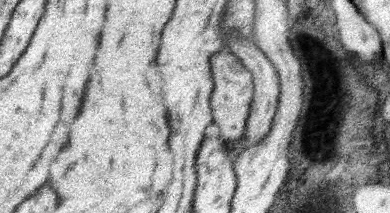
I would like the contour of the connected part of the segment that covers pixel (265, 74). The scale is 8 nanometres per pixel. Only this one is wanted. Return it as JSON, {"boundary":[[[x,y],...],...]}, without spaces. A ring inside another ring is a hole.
{"boundary":[[[236,35],[226,36],[225,50],[232,52],[236,56],[246,69],[252,73],[254,81],[253,98],[249,110],[249,115],[247,118],[247,123],[245,124],[244,140],[248,142],[249,146],[256,146],[260,144],[260,140],[264,140],[264,136],[270,132],[272,128],[272,120],[274,120],[274,114],[278,106],[278,98],[280,92],[280,81],[277,70],[270,62],[270,59],[252,42],[242,42],[242,40],[236,40]]]}

